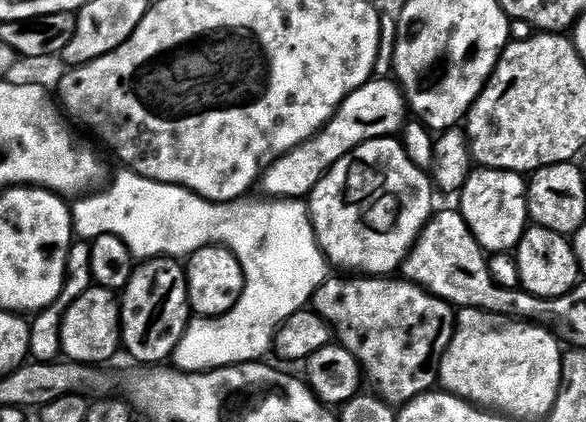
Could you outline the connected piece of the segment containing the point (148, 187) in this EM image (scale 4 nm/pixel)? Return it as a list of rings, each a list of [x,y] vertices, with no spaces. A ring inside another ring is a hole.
[[[122,170],[103,192],[90,195],[83,195],[72,204],[74,234],[83,241],[92,242],[101,236],[115,236],[120,238],[120,242],[124,242],[124,246],[128,246],[138,262],[155,260],[158,256],[178,258],[181,257],[182,248],[193,250],[207,246],[224,247],[240,262],[244,270],[244,290],[236,306],[232,306],[232,310],[228,310],[228,314],[223,316],[191,319],[184,338],[180,338],[172,357],[173,367],[179,372],[216,370],[220,367],[218,356],[222,356],[221,363],[226,366],[252,364],[266,358],[266,355],[269,357],[274,347],[274,337],[282,323],[292,318],[292,314],[303,311],[313,301],[319,286],[328,278],[328,261],[318,245],[310,221],[309,207],[301,199],[262,198],[259,204],[215,204],[186,188],[175,184],[161,184],[129,170]]]

